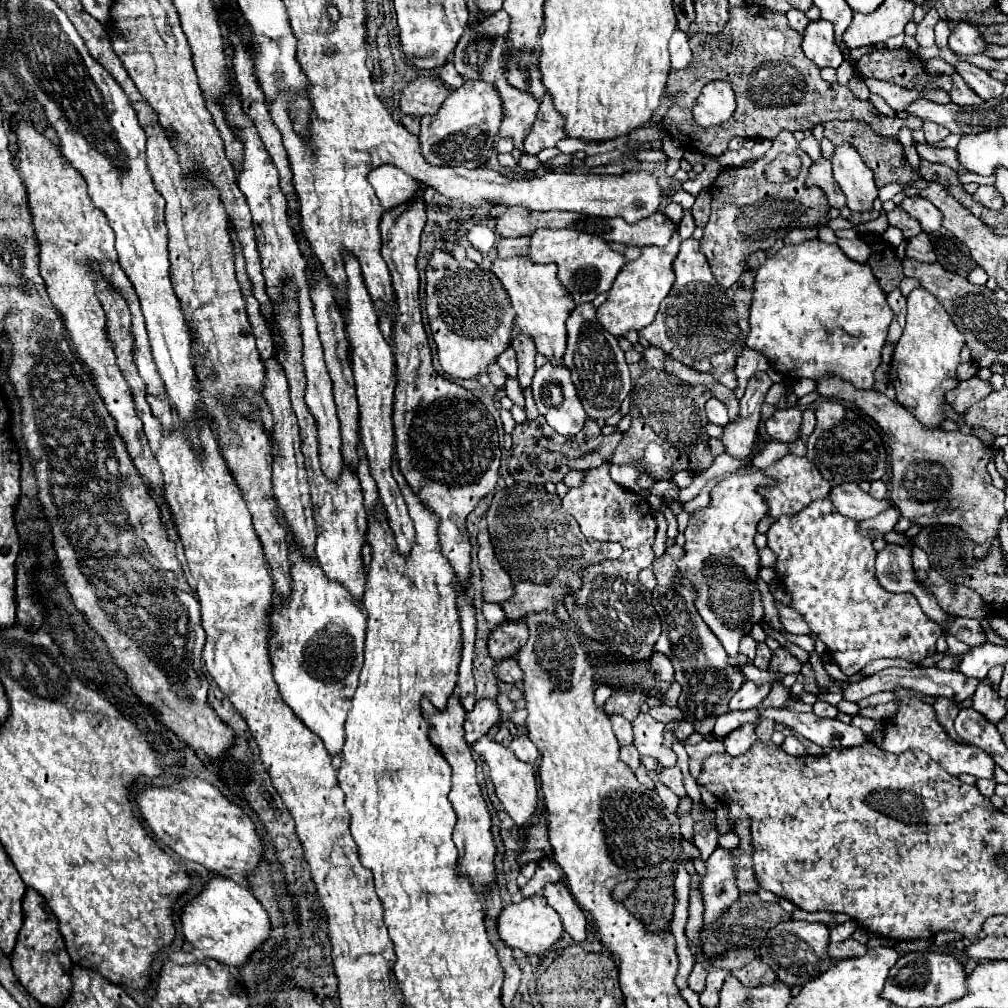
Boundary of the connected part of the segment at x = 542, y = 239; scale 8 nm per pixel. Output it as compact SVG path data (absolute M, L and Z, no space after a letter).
M563 228L563 230L537 230L531 234L531 248L529 248L529 258L533 262L555 262L559 272L561 284L571 292L575 304L591 302L597 294L609 292L615 276L619 270L627 264L625 254L615 252L609 248L607 242L603 242L601 236L581 232L575 228Z

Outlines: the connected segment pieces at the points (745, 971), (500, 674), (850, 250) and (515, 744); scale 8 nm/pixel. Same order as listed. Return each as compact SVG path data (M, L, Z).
M755 958L753 962L749 962L749 964L743 966L743 968L731 970L731 974L733 974L743 986L749 986L749 988L757 988L757 986L765 986L765 984L777 982L775 972L773 972L769 966L765 966L759 958Z
M515 658L499 662L495 672L497 672L497 678L507 682L507 684L517 684L519 686L523 682L523 670L521 670L521 666L519 666L519 662Z
M855 238L855 240L837 240L837 246L849 258L853 258L855 262L867 262L867 258L869 258L869 246L859 238Z
M517 736L511 742L511 750L515 752L515 756L521 762L527 762L527 764L533 764L535 766L537 760L539 760L539 750L537 750L537 746L527 736Z

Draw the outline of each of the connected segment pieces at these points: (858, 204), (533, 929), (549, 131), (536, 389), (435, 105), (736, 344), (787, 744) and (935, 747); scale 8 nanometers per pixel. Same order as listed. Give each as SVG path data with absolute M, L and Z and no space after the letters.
M849 142L835 146L831 166L833 166L833 178L841 186L849 210L869 212L873 200L877 198L877 188L873 184L873 172L863 164L855 146Z
M535 894L535 896L523 898L517 904L509 904L501 912L501 916L499 916L499 934L501 934L501 938L505 940L507 946L519 948L527 956L533 956L533 954L543 954L549 948L553 948L553 944L563 934L563 926L561 926L559 914L547 904L547 898L543 894Z
M545 92L543 100L541 100L541 108L535 118L535 124L529 132L529 136L525 138L525 152L537 154L539 150L553 148L559 140L565 140L567 132L563 126L565 126L565 118L555 110L551 94Z
M549 360L535 370L535 376L533 376L533 384L531 384L531 390L533 390L533 398L535 398L535 404L539 408L539 412L545 416L547 424L557 432L557 434L563 434L563 436L569 436L569 434L577 434L583 424L585 424L585 410L577 398L577 392L575 392L575 386L571 382L571 374L567 372L567 366L565 364L551 364Z
M419 76L417 80L413 80L403 88L399 108L403 114L413 114L413 116L435 114L449 94L451 92L439 78Z
M689 238L681 242L681 250L673 260L675 284L667 298L661 302L661 308L655 320L639 332L651 346L661 348L671 358L699 370L711 374L723 386L735 390L733 366L741 350L745 348L745 340L749 334L749 304L751 304L751 286L753 276L759 264L765 262L765 252L757 250L749 256L747 268L743 270L737 286L743 288L705 288L705 274L709 274L709 266L705 256L699 250L699 242Z
M787 736L785 742L781 744L781 748L783 748L787 754L791 754L791 756L803 756L803 754L805 754L805 748L801 746L801 742L799 742L795 736Z
M903 688L895 690L895 696L901 704L899 704L897 714L891 720L887 720L887 724L885 724L885 742L883 742L885 750L889 750L893 754L913 750L913 748L923 750L953 776L971 774L975 778L993 778L995 762L991 760L991 756L985 750L977 748L977 746L969 746L969 744L959 744L953 738L949 738L947 730L937 722L933 708L929 708L923 700L909 696Z

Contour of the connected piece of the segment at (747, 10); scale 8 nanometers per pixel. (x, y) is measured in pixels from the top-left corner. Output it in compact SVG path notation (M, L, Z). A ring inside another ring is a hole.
M743 2L729 8L729 18L735 22L735 30L725 26L719 34L699 32L695 38L691 36L689 46L693 50L693 60L685 70L673 70L669 74L667 90L675 92L675 96L673 110L663 116L663 130L685 150L721 156L733 136L773 140L781 130L811 130L827 120L861 120L885 136L897 136L901 128L923 128L919 118L883 116L871 102L857 100L847 86L821 80L819 68L801 52L801 34L787 24L785 14L773 12L759 4ZM701 42L705 42L703 48ZM723 78L733 84L737 96L735 114L727 122L711 128L691 124L689 110L695 104L703 84Z

